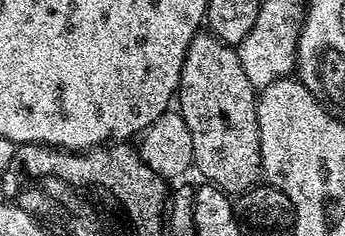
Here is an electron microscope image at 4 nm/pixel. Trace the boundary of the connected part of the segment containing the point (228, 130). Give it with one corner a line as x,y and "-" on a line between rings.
199,32
195,35
192,42
189,44
188,53
185,54
184,58
184,66
181,68
181,80
178,83
178,90
176,93
176,106
181,116
184,118
184,122
188,125
189,133
192,134
193,165
195,169
197,170
198,168
199,172
203,175
202,178
232,196
239,195
246,192
247,189
255,187
255,184
261,177
262,167
262,155
259,152
257,95
256,89
251,86
248,76
244,73
243,66
240,65
237,49
223,43
222,40
216,39
208,32

